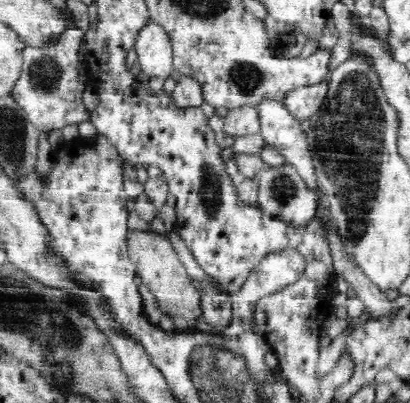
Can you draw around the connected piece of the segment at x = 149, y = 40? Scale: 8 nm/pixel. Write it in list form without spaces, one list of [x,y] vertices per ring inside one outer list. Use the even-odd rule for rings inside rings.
[[[149,19],[147,24],[137,32],[133,48],[138,57],[142,80],[152,78],[152,76],[166,80],[170,76],[170,72],[173,70],[173,46],[171,45],[171,38],[163,26]]]

